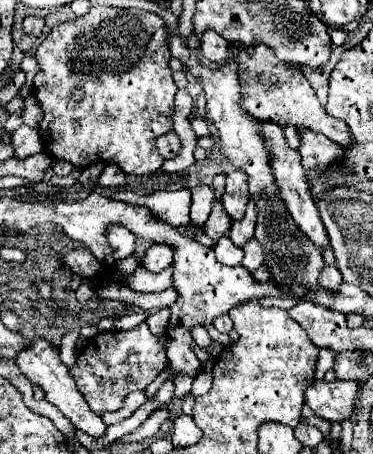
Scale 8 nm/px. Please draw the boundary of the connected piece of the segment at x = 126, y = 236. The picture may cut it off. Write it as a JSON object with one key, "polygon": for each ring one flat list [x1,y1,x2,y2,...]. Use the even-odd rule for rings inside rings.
{"polygon":[[114,224,112,228,108,228,106,236,108,236,108,242,112,246,112,254,116,260,122,260,122,258,128,258,134,254,136,238,132,236,132,232,126,232,124,226]]}

